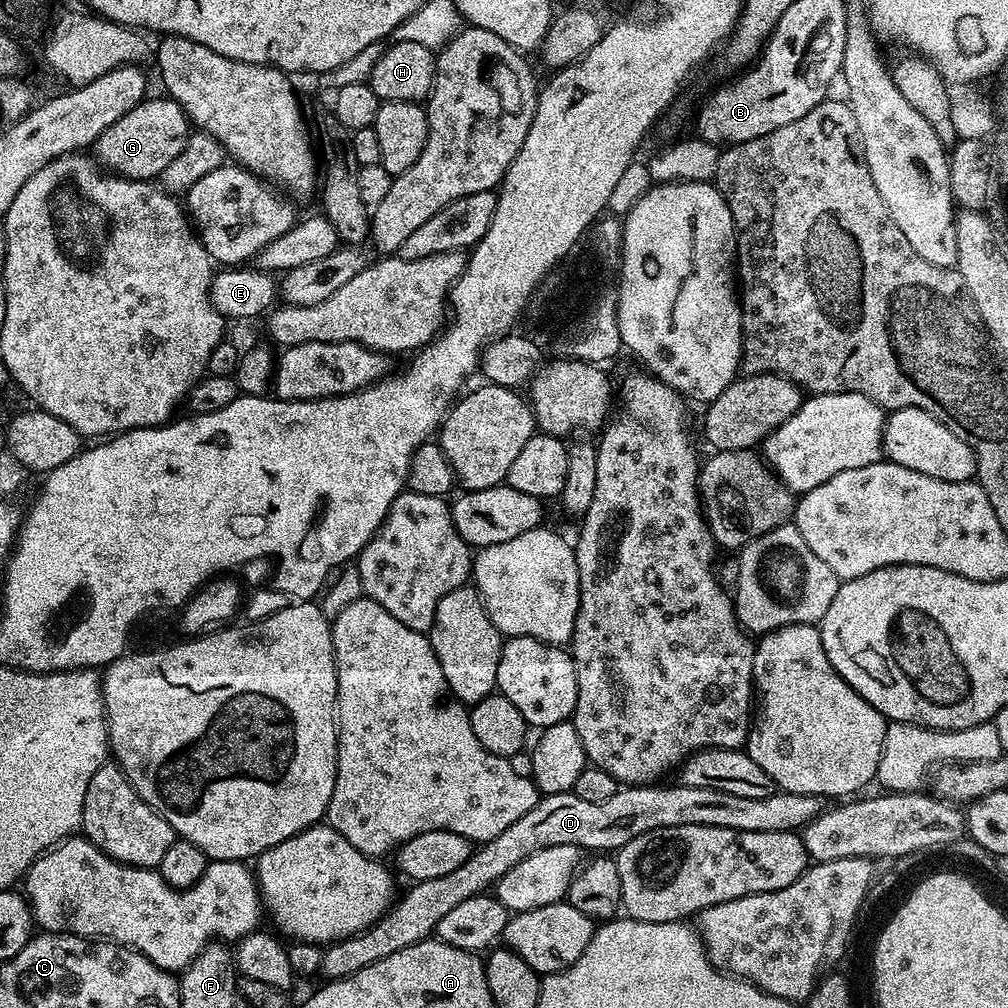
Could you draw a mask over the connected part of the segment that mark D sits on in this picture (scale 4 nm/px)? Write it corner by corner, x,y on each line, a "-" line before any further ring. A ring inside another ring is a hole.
677,783
676,788
660,787
664,786
624,786
607,802
586,802
573,791
544,796
534,810
526,810
526,814
522,814
514,826
506,826
498,838
483,841
458,870
442,878
415,881
412,889
405,896
403,893
377,924
356,936
327,945
324,948
323,979
341,980
350,974
358,974
358,970
382,962
382,958
390,958
390,954
398,954
398,950
406,950
406,946
414,946
414,942
429,939
443,916
454,910
458,902
487,893
506,870
514,870
522,858
530,858
530,854
538,854
538,850
546,850
546,846
593,848
593,853
608,854
650,830
695,824
743,832
790,832
803,829
826,808
821,797
779,790
770,798
738,798
738,794
726,794
726,790
695,788
681,783

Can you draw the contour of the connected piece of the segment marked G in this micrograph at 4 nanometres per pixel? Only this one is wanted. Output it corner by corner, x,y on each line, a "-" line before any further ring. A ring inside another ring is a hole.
145,98
141,104
134,106
134,110
130,110
130,114
124,114
122,118
118,118
118,122
114,122
114,126
110,126
110,130
106,130
96,139
94,156
101,169
117,176
125,176
127,180
152,182
161,177
166,166
170,162
174,162
174,158
182,153
183,148
188,144
190,135
188,115
184,113
182,106
178,106
178,102
174,102
170,98
163,98
164,100
152,99

